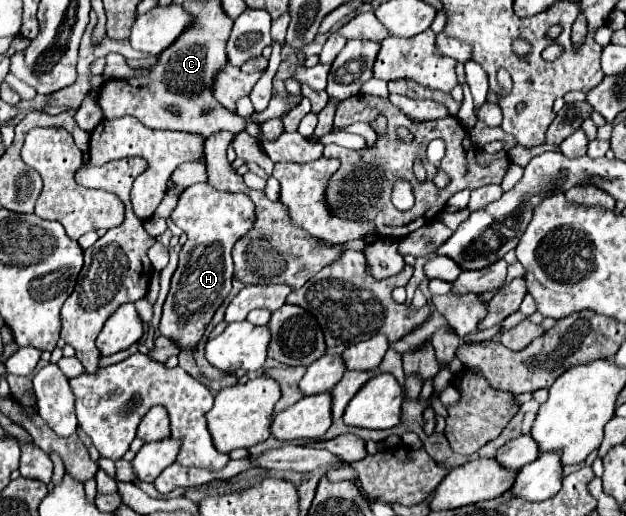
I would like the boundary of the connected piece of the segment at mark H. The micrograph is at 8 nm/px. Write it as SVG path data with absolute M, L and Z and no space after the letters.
M196 183L180 195L170 219L188 235L188 241L180 251L180 265L164 303L160 333L174 341L180 351L194 353L216 309L232 289L232 249L254 227L254 203L246 193L224 193L206 183Z

